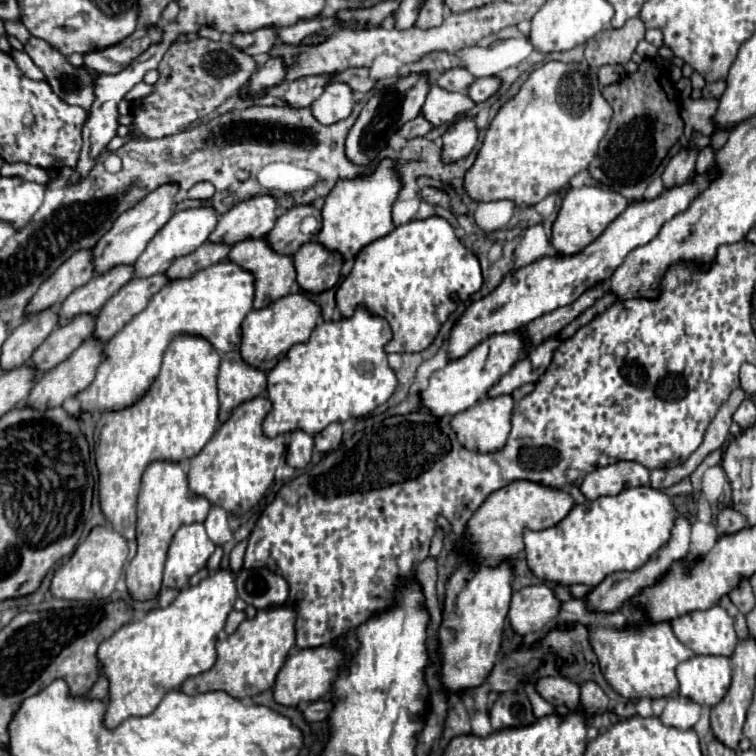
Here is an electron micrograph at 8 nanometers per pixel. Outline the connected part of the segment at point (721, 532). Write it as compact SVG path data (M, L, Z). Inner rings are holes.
M726 507L718 513L716 517L716 531L718 531L718 537L724 537L724 535L734 535L738 531L742 531L746 527L746 517L740 515L738 511L734 511L732 507Z

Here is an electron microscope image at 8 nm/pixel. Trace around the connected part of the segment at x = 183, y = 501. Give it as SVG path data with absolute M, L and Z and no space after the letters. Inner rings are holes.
M152 461L144 475L142 487L138 495L137 509L137 553L126 567L126 583L128 591L134 599L146 601L154 599L162 585L162 569L166 563L168 545L180 525L190 525L196 521L204 521L210 509L210 501L190 491L188 477L180 463L174 461Z

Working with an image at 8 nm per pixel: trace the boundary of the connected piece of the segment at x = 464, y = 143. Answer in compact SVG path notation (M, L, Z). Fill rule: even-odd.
M460 117L454 121L454 125L448 127L448 131L442 135L444 161L458 161L466 157L478 143L478 127L474 117Z

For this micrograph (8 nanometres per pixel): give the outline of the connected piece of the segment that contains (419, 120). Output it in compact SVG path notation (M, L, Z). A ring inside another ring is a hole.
M418 115L416 119L404 123L404 125L398 129L398 135L404 137L404 139L412 139L412 137L420 137L420 135L424 137L430 129L432 129L432 125L430 125L422 115Z

